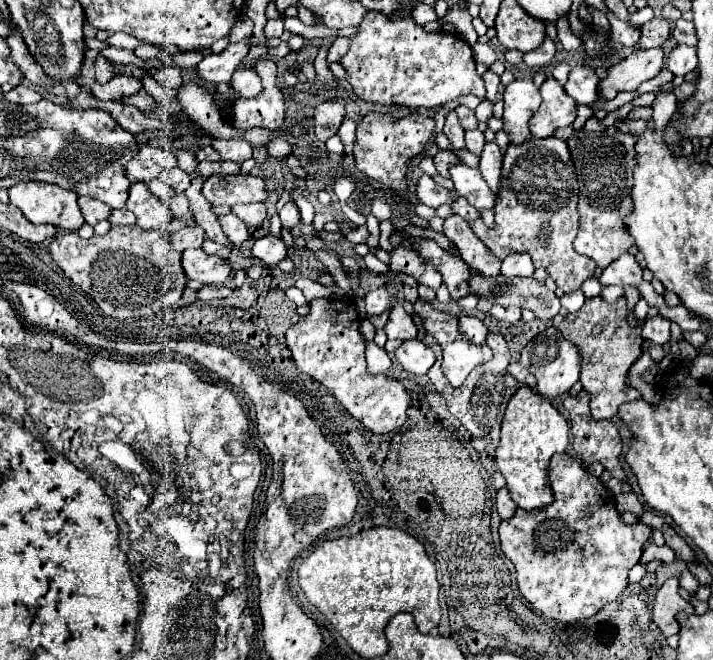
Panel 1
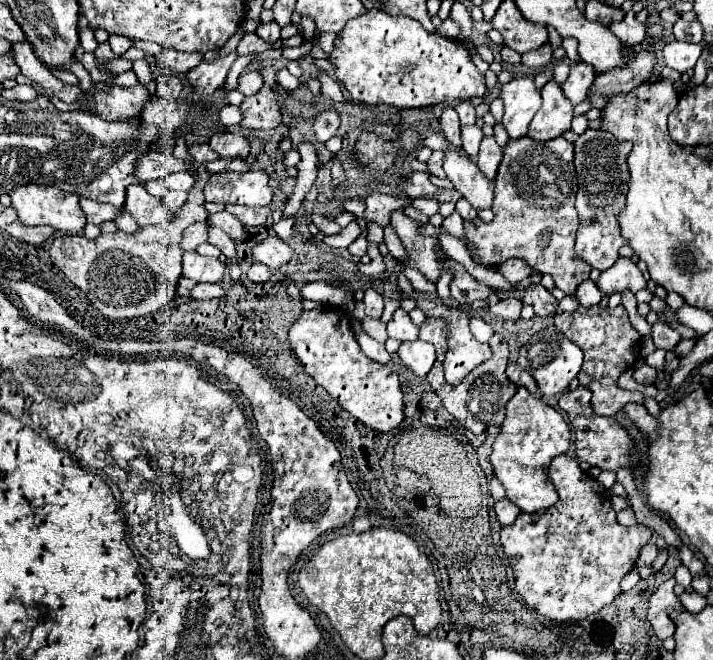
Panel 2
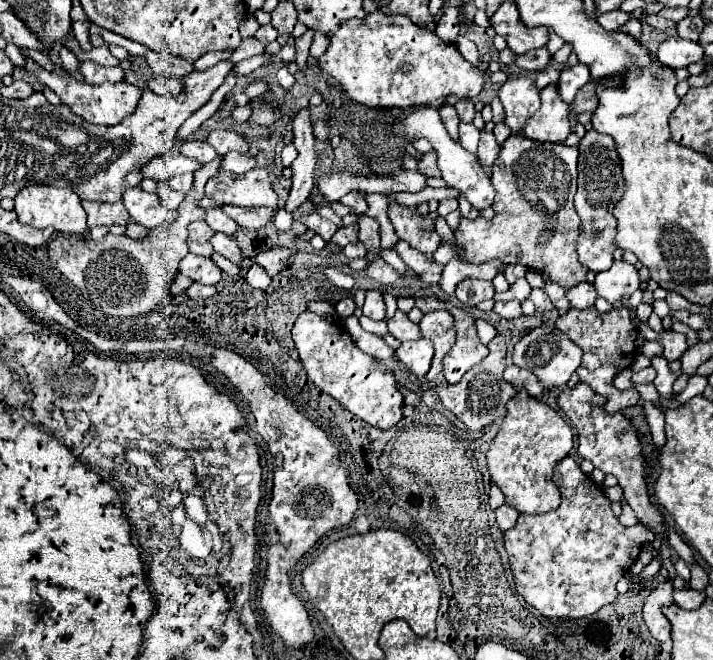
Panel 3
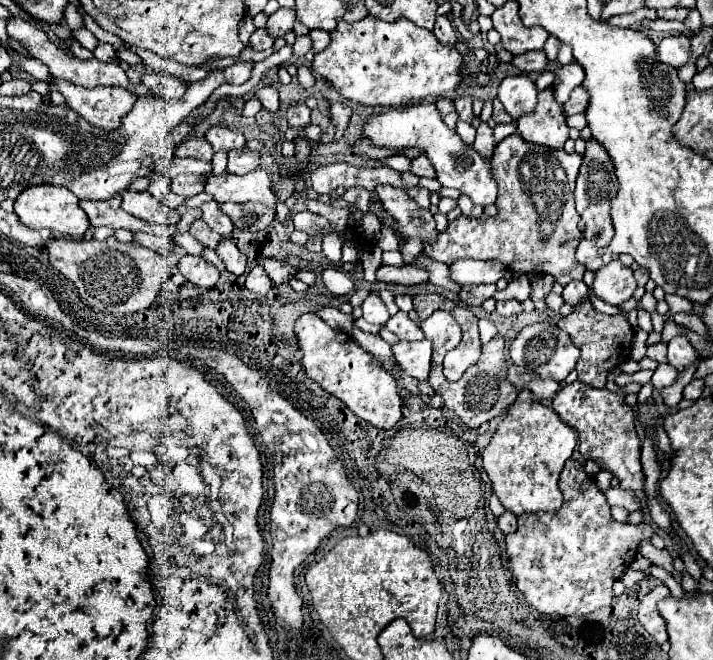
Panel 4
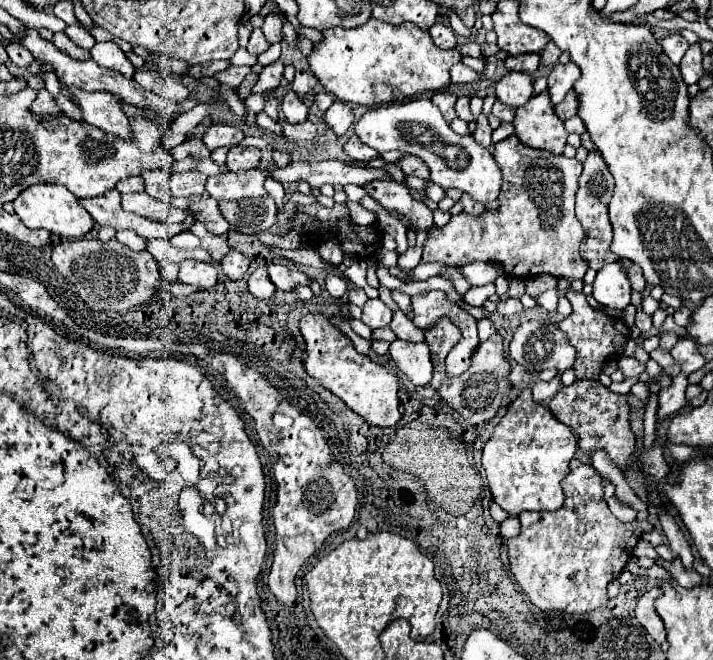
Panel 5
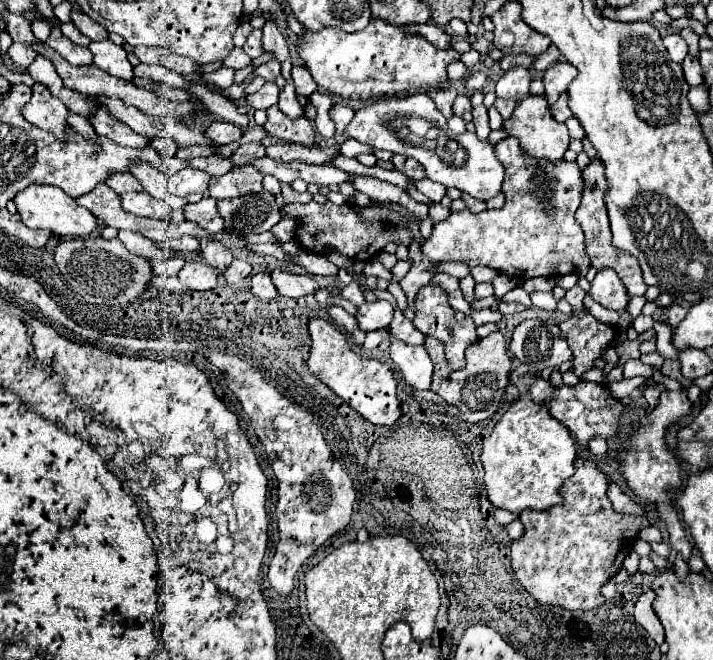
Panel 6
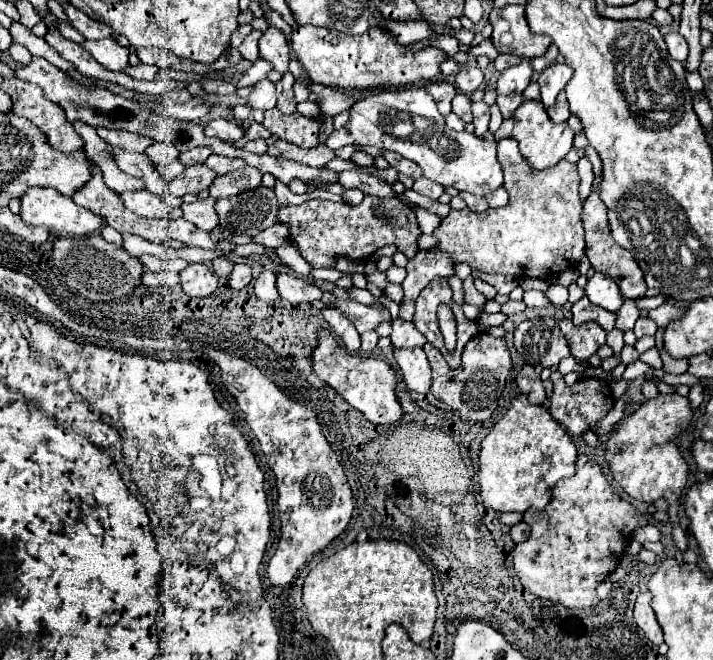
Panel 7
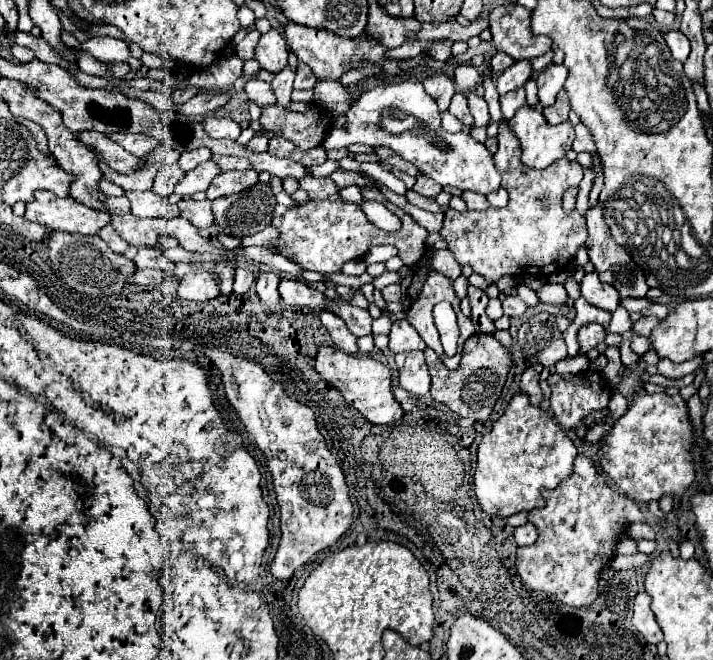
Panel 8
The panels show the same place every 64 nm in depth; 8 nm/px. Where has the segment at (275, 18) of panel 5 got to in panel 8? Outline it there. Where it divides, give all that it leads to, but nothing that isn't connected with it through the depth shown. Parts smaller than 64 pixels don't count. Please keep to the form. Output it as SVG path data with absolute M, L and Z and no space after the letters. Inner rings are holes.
M274 28L268 34L262 34L256 46L254 60L258 60L260 66L272 74L280 72L288 64L288 48L284 36Z

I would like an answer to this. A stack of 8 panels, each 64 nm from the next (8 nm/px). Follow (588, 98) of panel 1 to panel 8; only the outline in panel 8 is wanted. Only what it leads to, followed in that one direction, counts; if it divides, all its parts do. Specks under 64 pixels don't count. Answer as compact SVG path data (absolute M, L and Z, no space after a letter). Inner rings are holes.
M550 64L548 68L544 68L538 78L536 78L536 84L538 84L538 98L540 98L540 106L552 106L556 94L560 92L560 88L564 86L564 80L568 76L568 70L566 66L556 66L556 64Z

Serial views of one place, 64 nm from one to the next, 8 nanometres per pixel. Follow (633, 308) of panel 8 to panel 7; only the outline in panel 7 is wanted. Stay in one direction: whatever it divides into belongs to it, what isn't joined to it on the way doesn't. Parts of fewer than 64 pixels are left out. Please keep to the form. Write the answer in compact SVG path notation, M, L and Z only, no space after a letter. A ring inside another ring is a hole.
M660 294L660 296L656 296L656 298L640 298L640 300L636 300L636 308L638 310L652 310L652 308L658 308L660 304L664 304L664 296Z

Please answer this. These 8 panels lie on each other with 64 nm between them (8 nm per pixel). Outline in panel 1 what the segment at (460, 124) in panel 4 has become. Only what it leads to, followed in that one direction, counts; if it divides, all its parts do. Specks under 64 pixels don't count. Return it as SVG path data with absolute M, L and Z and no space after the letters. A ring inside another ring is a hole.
M478 128L468 130L466 132L466 150L470 150L472 154L478 156L482 152L482 148L484 148L484 134Z

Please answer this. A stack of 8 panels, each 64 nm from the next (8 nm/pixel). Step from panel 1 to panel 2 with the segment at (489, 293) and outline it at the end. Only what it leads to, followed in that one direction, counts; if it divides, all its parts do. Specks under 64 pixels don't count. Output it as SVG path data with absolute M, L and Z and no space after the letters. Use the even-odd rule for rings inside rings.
M530 286L522 298L524 304L532 304L538 316L550 316L556 312L558 302L544 286Z

